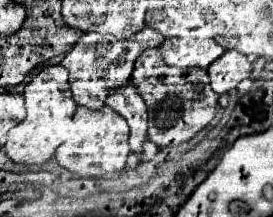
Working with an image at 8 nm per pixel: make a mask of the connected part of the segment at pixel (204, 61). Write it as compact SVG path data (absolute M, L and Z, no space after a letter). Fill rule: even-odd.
M165 38L159 46L159 56L167 66L175 66L179 70L187 68L207 68L213 60L217 60L225 48L207 40L187 40L187 38Z

